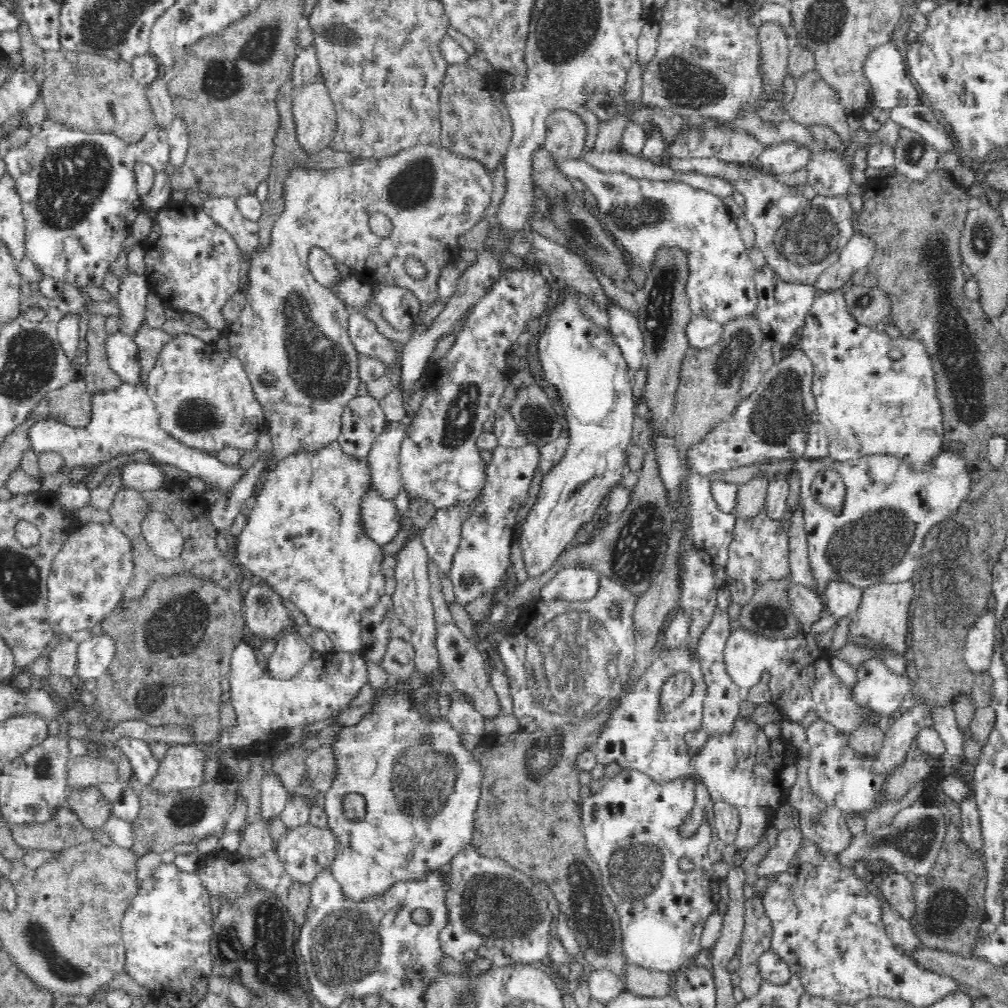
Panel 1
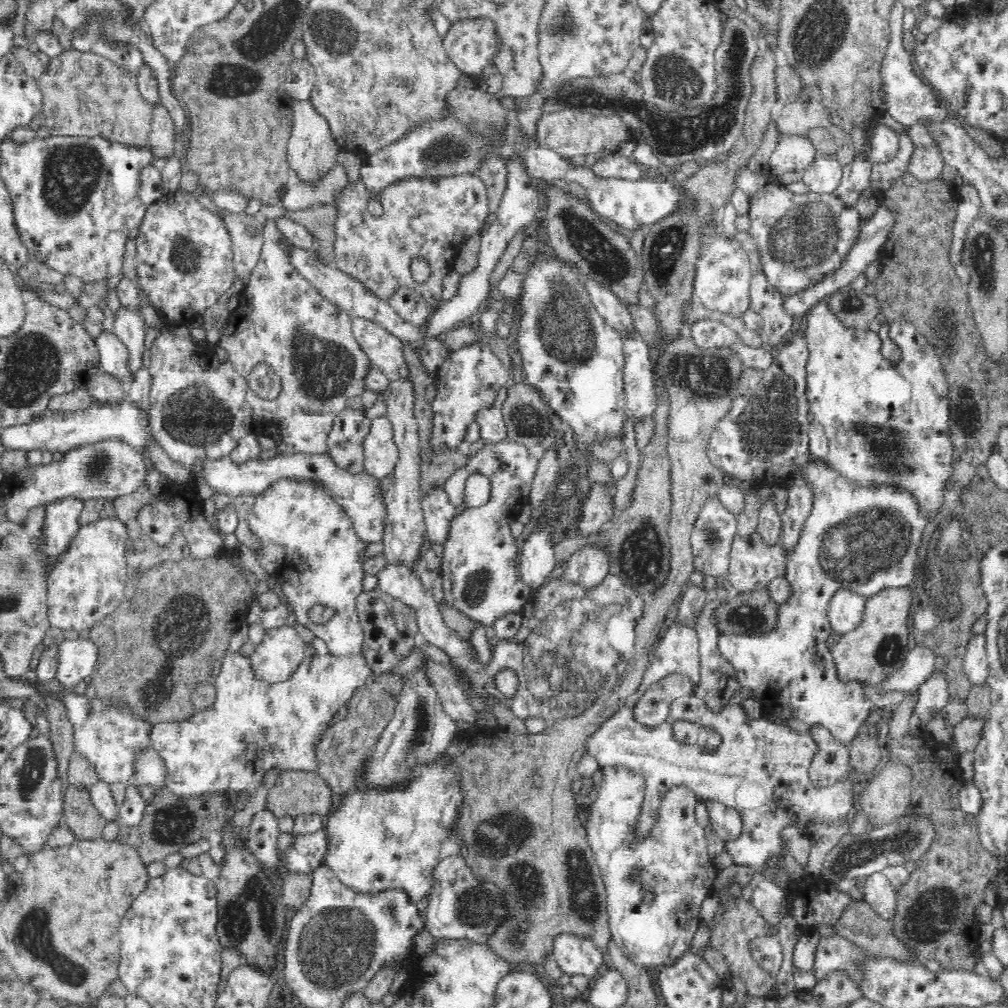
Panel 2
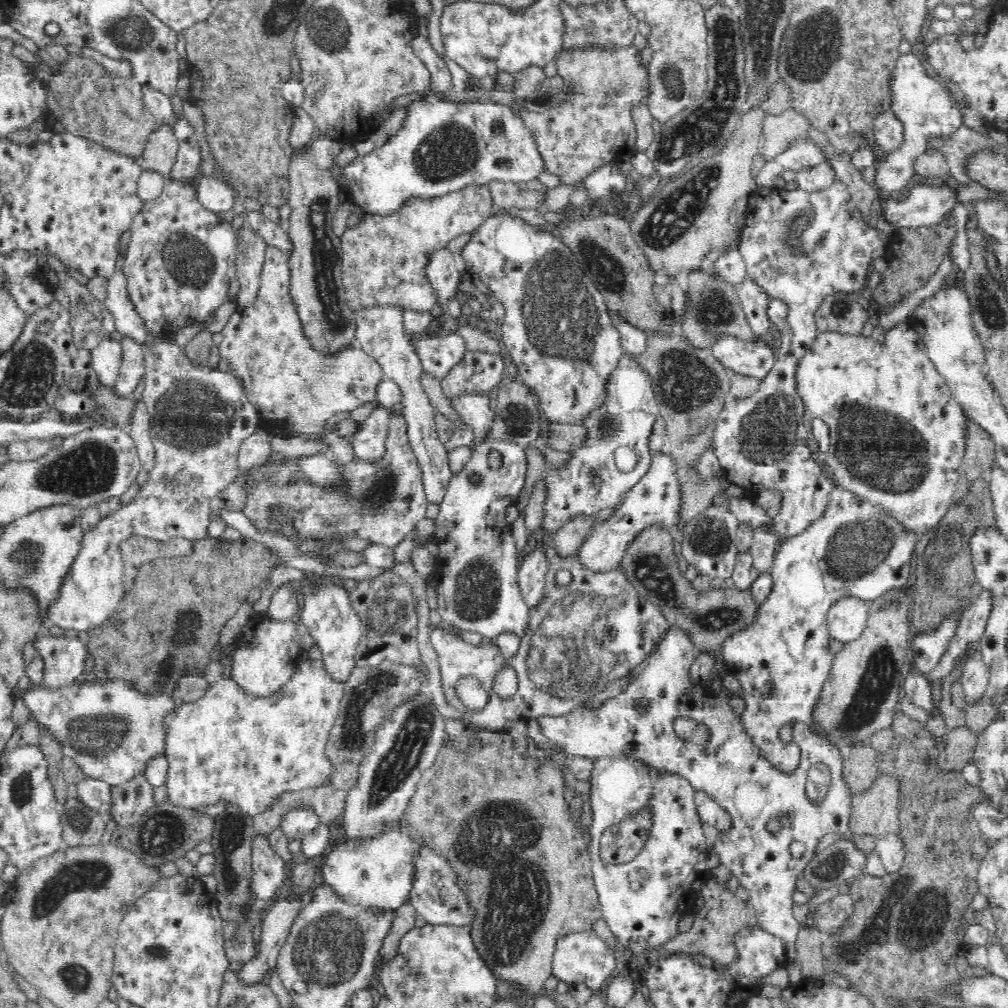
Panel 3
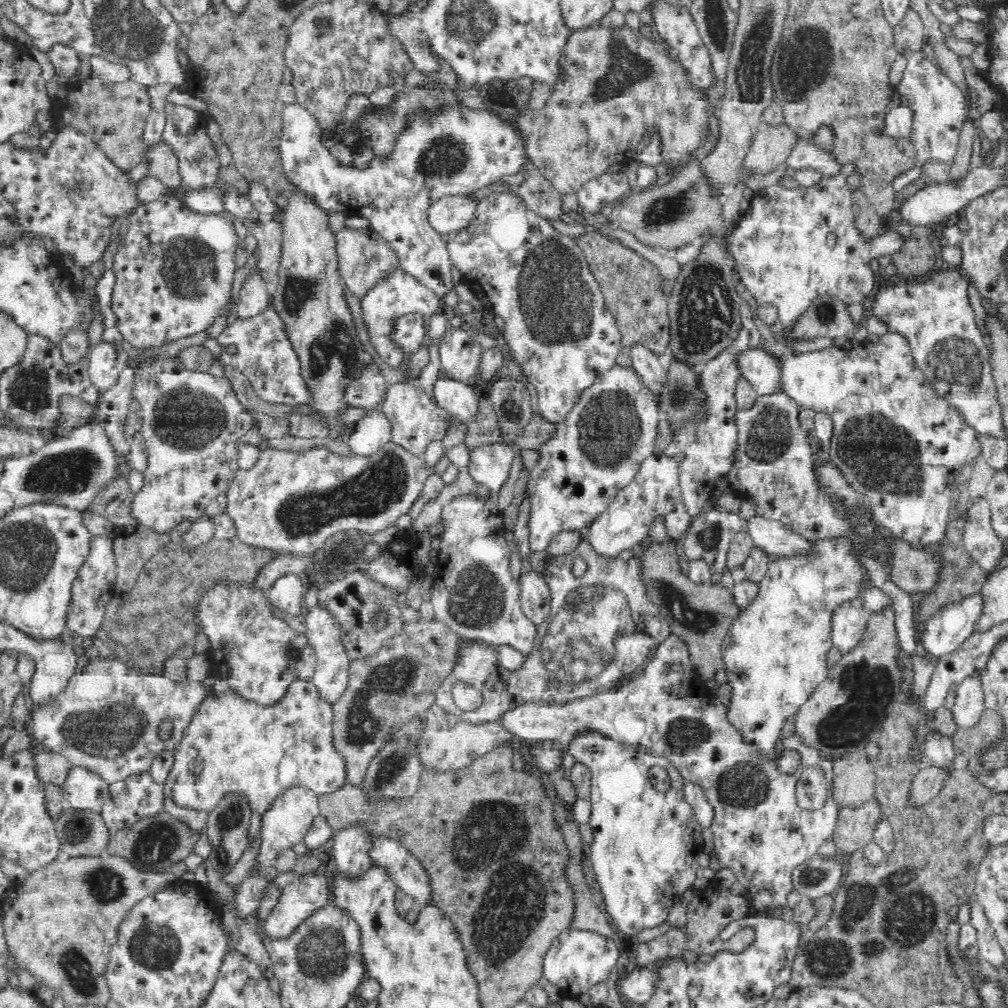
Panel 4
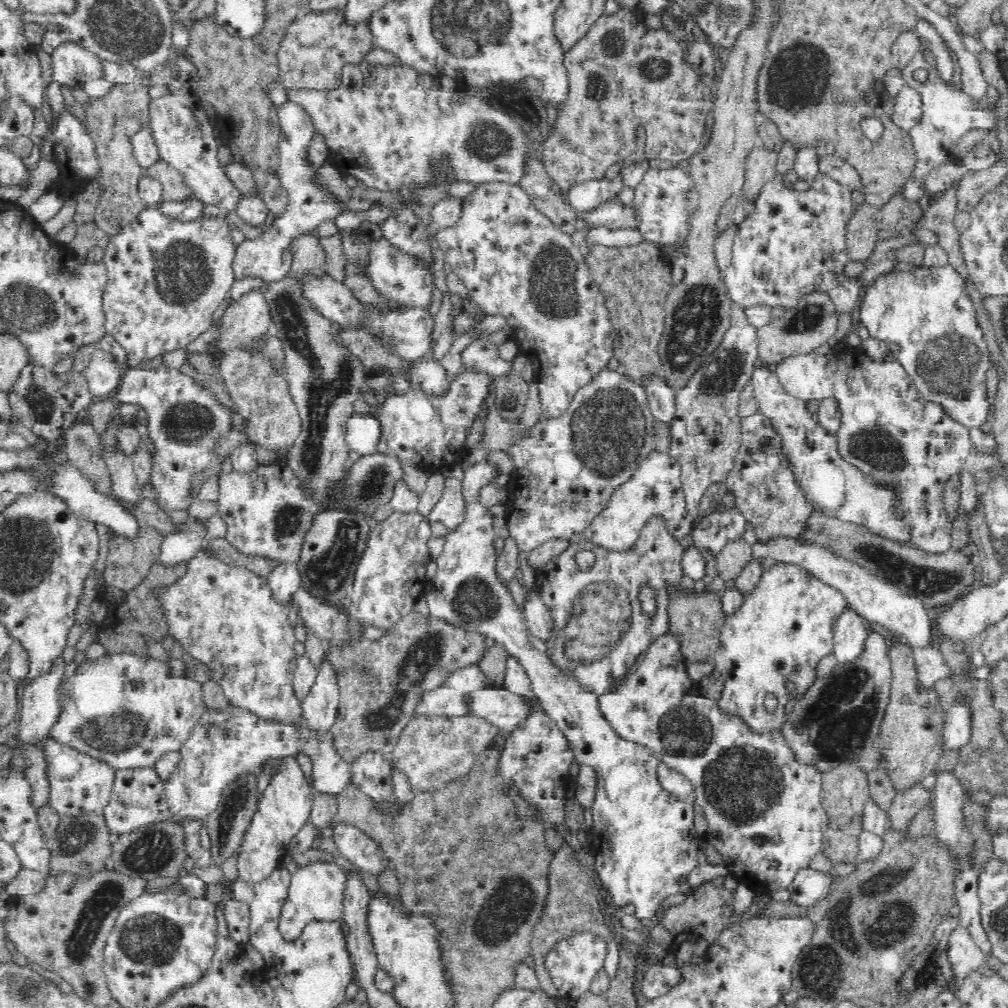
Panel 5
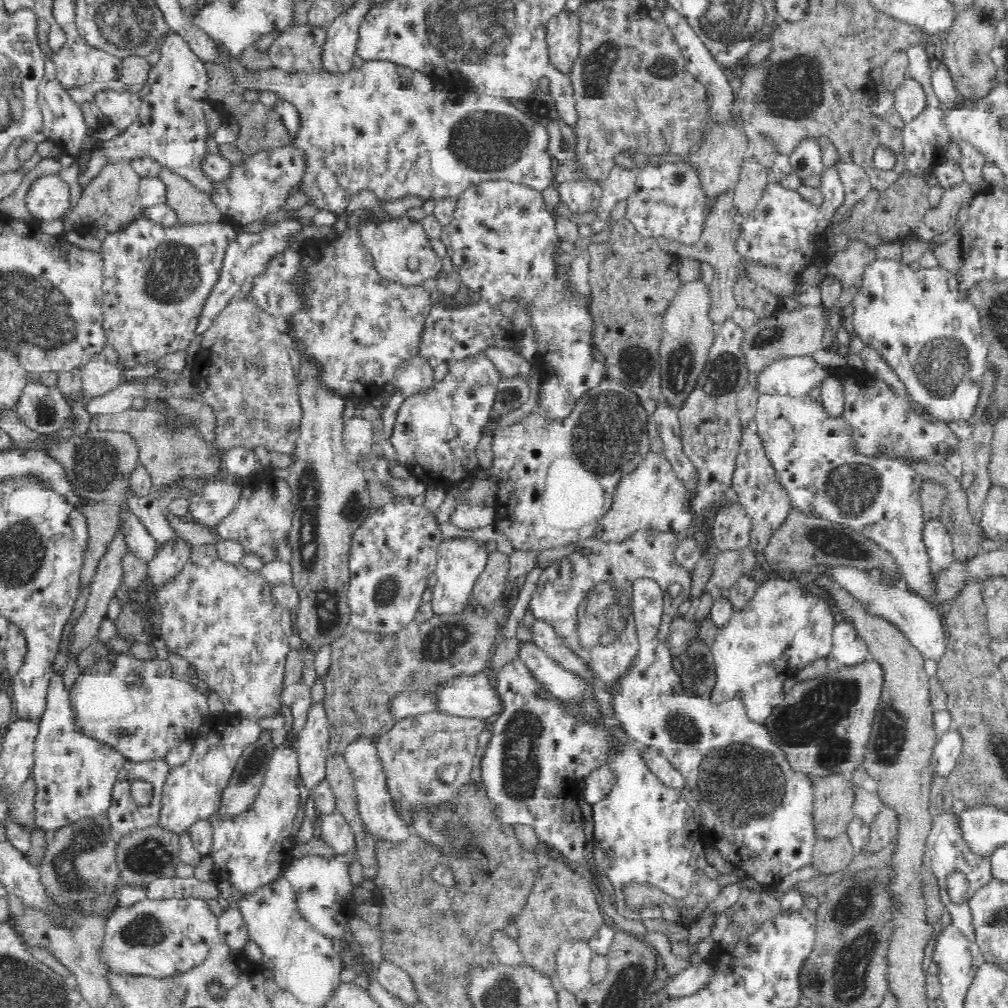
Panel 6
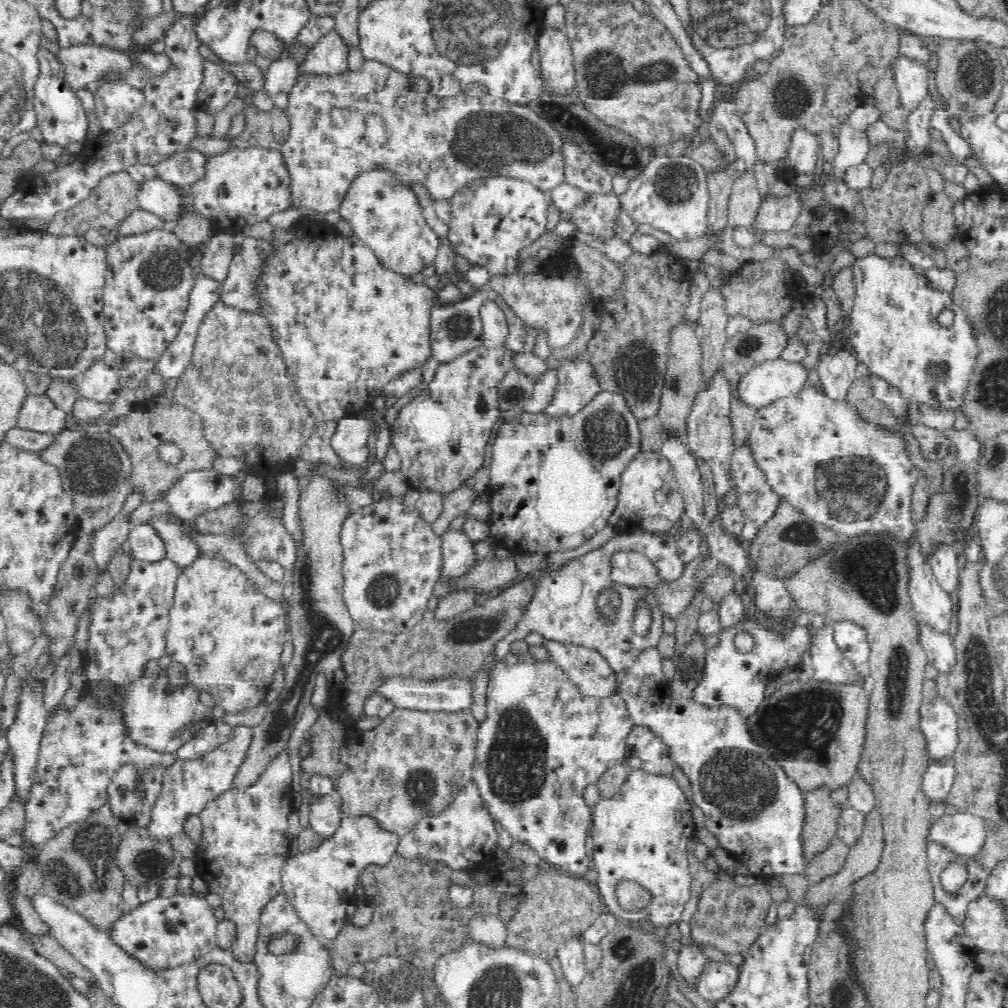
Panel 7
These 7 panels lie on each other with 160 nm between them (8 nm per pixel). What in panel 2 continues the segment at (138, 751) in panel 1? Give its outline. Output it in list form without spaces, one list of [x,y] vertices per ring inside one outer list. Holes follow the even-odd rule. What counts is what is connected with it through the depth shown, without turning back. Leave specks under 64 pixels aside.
[[[146,748],[138,754],[136,760],[136,774],[134,783],[144,786],[153,786],[160,788],[165,786],[166,770],[164,759],[152,748]]]

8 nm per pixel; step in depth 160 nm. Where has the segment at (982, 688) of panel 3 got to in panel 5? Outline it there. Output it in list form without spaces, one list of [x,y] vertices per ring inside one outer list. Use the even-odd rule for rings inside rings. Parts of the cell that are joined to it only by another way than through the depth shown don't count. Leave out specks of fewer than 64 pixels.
[[[957,700],[945,711],[942,727],[942,750],[960,750],[971,737],[970,713],[963,700]]]

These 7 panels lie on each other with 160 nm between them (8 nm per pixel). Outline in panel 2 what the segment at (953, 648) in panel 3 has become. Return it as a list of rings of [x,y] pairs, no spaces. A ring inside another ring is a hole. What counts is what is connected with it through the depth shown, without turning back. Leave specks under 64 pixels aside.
[[[934,672],[918,688],[919,697],[913,712],[923,722],[926,722],[932,713],[943,715],[944,705],[948,702],[948,684],[946,672]]]

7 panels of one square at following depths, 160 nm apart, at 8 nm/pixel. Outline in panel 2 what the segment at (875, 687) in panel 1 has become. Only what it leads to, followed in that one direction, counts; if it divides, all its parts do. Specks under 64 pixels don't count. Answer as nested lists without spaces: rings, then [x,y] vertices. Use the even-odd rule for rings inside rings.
[[[917,643],[906,655],[902,670],[898,674],[894,674],[894,678],[890,676],[884,682],[886,692],[916,690],[934,672],[934,664],[936,664],[936,656],[938,655],[934,653],[934,648],[926,646],[926,644],[920,646]]]

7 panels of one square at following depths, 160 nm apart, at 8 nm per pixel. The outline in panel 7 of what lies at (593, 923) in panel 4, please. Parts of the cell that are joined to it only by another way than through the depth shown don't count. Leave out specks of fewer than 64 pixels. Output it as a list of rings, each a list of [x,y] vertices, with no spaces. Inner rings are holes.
[[[547,868],[525,884],[516,913],[506,922],[505,944],[542,952],[550,960],[560,943],[570,937],[580,938],[605,909],[601,896],[586,877]]]

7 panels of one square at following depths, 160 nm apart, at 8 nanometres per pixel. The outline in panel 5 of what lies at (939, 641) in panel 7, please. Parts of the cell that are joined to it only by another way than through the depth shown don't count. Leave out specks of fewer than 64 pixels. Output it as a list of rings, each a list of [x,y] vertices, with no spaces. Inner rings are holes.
[[[781,537],[768,545],[760,542],[751,546],[753,557],[770,558],[778,563],[793,563],[806,570],[809,576],[821,580],[822,583],[838,590],[847,601],[847,607],[855,610],[866,621],[876,622],[886,626],[888,630],[903,636],[911,648],[930,648],[934,640],[934,626],[932,618],[928,616],[928,608],[922,600],[901,592],[896,586],[888,584],[878,574],[872,574],[858,564],[844,560],[818,545],[808,545],[798,541],[798,538]]]

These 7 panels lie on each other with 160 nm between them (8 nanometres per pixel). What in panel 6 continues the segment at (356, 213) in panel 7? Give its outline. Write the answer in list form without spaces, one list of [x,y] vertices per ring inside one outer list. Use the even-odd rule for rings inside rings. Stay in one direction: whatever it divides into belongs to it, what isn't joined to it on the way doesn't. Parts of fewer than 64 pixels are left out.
[[[408,214],[384,217],[379,221],[366,215],[356,221],[353,228],[357,229],[364,246],[372,253],[378,272],[386,279],[398,281],[402,285],[420,285],[428,278],[436,278],[442,262],[430,245],[428,234],[420,220],[412,220]]]

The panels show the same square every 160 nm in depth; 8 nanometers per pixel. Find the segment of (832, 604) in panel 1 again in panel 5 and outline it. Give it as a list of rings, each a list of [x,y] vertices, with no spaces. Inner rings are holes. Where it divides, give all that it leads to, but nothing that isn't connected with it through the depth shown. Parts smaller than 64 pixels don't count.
[[[846,608],[838,616],[833,628],[833,655],[838,659],[838,663],[847,664],[857,660],[866,646],[869,630],[863,625],[864,619],[855,611]]]

